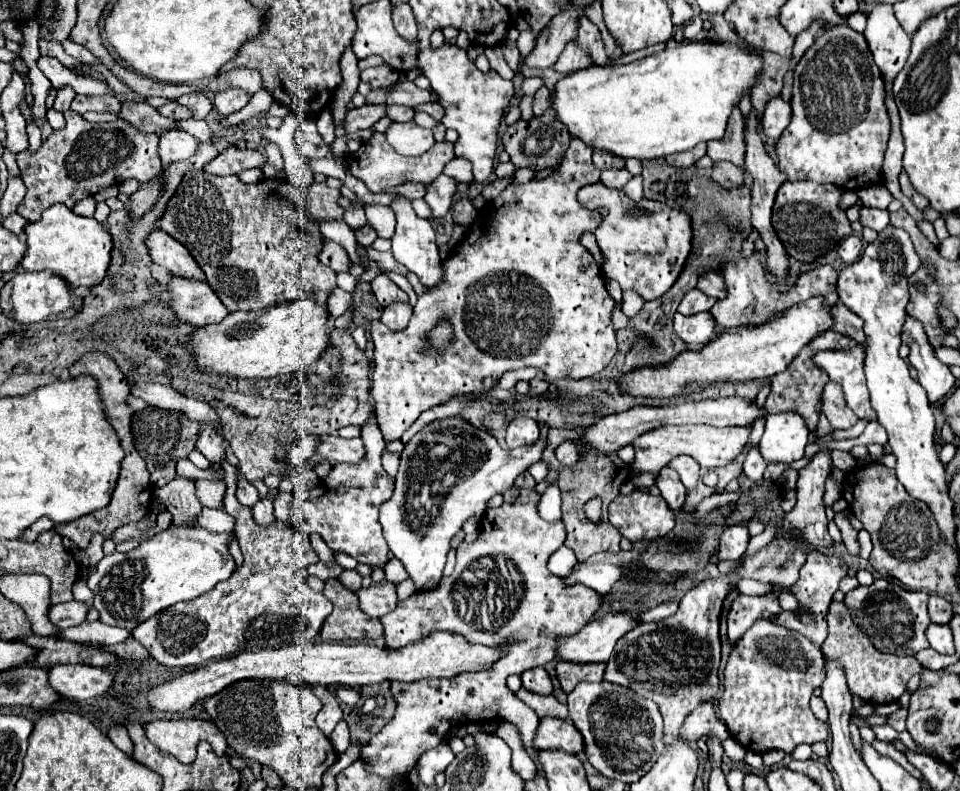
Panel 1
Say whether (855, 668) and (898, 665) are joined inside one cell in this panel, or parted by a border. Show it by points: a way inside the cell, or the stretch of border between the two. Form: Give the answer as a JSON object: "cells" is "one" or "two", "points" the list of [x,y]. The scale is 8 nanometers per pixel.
{"cells":"one","points":[[876,664]]}

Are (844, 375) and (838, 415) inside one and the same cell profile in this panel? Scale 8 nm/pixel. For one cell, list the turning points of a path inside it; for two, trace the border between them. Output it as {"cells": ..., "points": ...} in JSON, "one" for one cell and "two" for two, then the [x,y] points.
{"cells":"two","points":[[829,381],[837,382],[840,386],[842,386],[844,400],[846,400],[847,405],[854,411],[854,414],[856,414],[856,416],[859,419]]}

